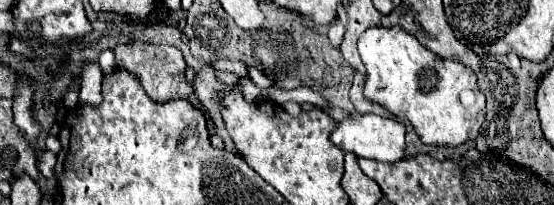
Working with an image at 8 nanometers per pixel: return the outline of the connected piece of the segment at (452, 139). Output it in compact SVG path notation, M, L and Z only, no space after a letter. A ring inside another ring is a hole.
M400 26L368 28L358 40L358 52L366 66L364 96L388 108L396 118L406 118L424 144L460 146L478 136L486 116L486 98L478 90L472 68L442 60Z

